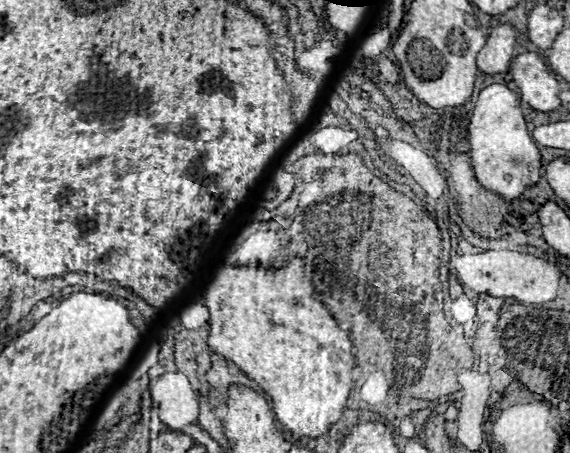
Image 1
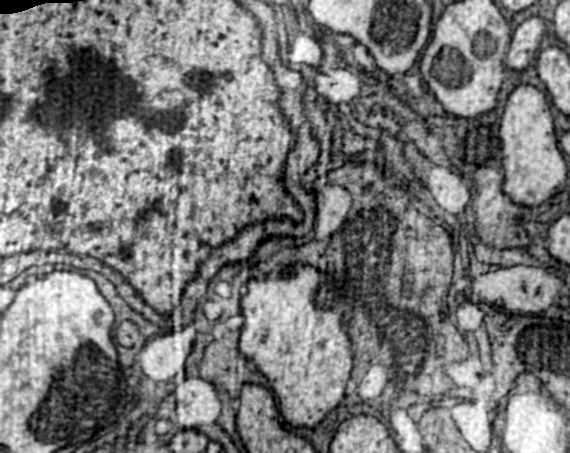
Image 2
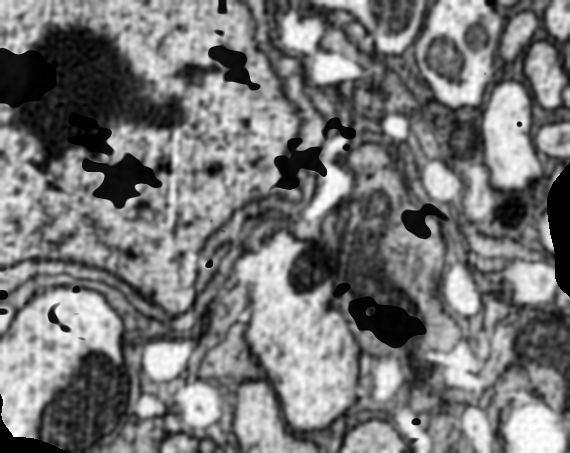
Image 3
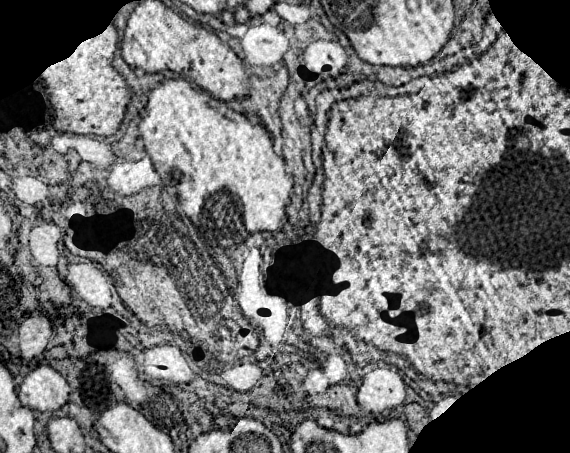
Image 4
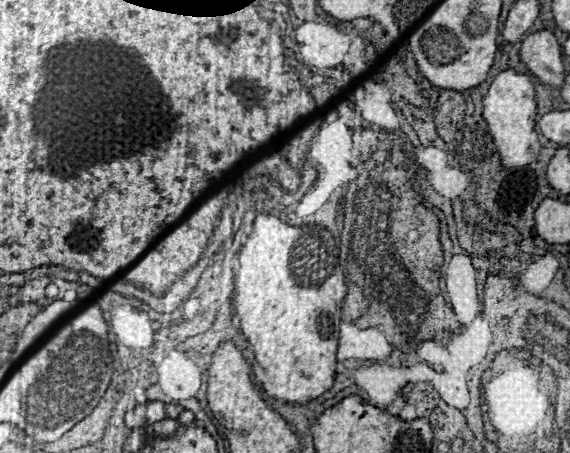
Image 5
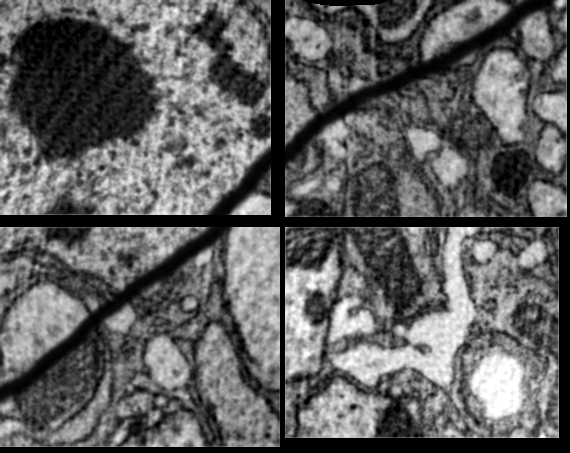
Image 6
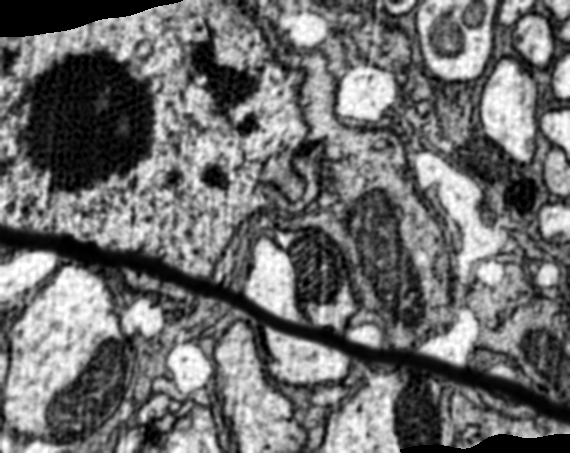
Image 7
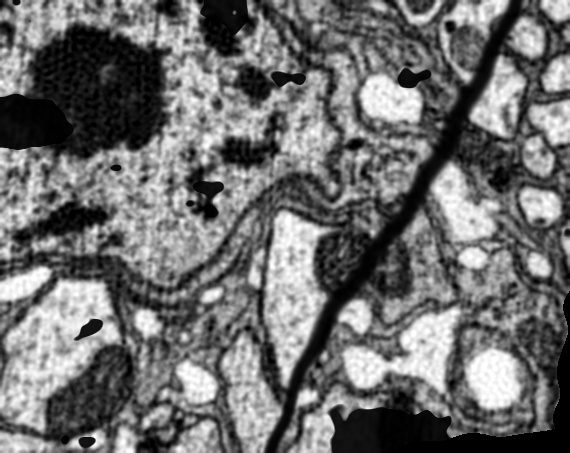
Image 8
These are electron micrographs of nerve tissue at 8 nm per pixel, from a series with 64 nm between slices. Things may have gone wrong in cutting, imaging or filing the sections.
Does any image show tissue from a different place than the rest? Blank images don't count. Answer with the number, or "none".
none

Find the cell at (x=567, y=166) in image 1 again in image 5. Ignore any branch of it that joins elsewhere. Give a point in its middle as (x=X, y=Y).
(x=563, y=173)

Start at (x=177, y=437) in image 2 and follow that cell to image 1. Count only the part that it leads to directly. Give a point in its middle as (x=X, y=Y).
(x=171, y=443)

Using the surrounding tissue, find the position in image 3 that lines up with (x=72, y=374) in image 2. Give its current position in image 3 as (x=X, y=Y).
(x=76, y=382)

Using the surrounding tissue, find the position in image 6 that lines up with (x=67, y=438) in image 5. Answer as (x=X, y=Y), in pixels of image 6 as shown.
(x=61, y=433)

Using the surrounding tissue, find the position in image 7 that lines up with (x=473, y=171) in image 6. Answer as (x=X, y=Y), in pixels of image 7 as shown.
(x=481, y=200)

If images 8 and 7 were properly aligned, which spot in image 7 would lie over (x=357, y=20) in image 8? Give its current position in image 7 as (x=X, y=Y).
(x=341, y=10)

